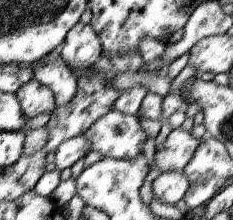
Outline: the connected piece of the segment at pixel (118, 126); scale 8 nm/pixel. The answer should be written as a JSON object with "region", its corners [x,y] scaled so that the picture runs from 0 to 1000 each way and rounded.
{"region":[[[498,495],[442,523],[412,559],[399,559],[361,614],[391,650],[395,677],[438,695],[438,714],[528,727],[554,727],[614,700],[609,677],[627,632],[627,609],[609,591],[592,536],[541,523]]]}

